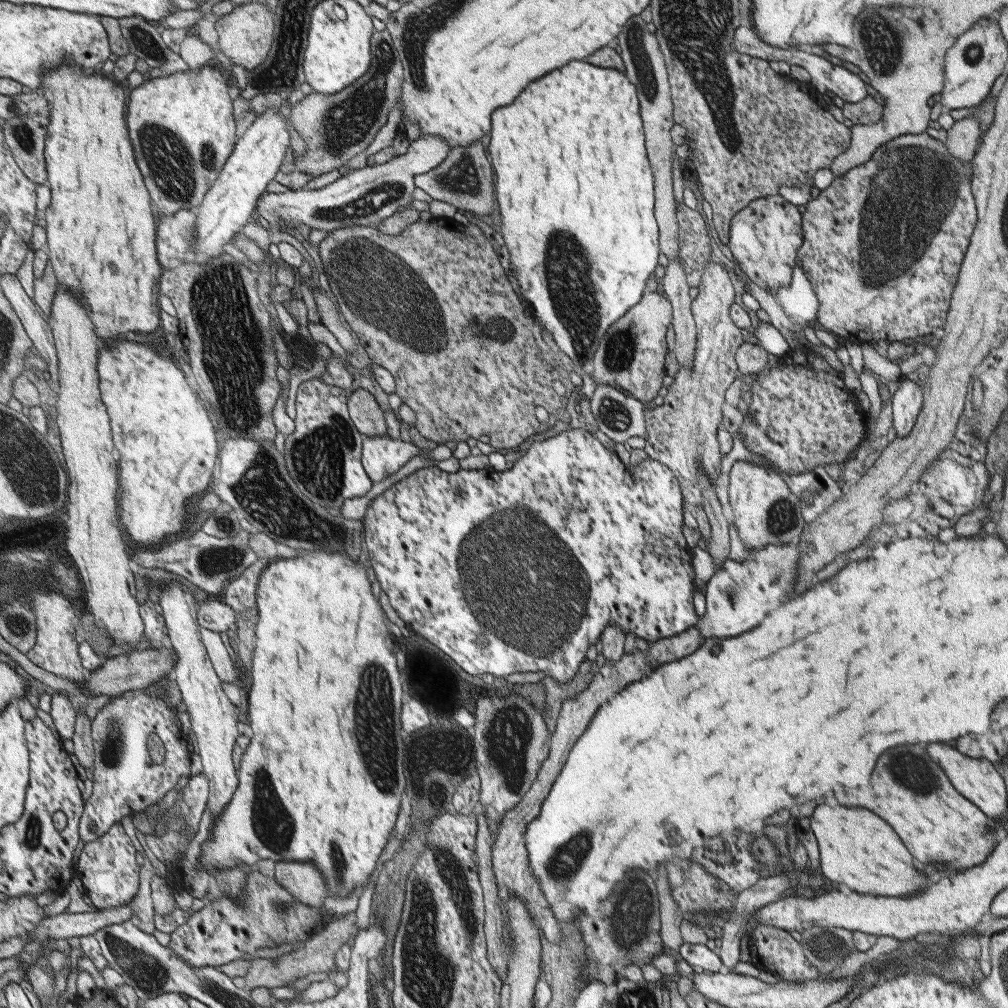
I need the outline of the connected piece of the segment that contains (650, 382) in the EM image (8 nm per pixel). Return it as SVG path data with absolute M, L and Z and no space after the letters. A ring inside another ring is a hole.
M649 292L622 319L614 323L595 346L591 376L600 385L620 388L643 403L656 398L666 376L666 332L674 323L674 306L666 296Z

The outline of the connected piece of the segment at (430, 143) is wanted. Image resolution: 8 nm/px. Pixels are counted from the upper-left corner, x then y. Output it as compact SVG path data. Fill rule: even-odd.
M420 134L418 140L410 142L408 151L405 154L398 155L383 164L350 170L347 175L342 176L336 182L330 183L322 189L311 190L303 188L300 190L288 190L285 193L264 194L255 218L260 223L266 223L271 228L278 230L282 230L282 228L298 228L302 224L307 224L311 228L332 233L347 226L373 226L382 222L385 218L395 216L395 212L400 208L411 206L412 200L414 200L412 195L415 188L414 177L417 174L426 174L426 172L436 168L448 156L451 149L451 146L442 137Z

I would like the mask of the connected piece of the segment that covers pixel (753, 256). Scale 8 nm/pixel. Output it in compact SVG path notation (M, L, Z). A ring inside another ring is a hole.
M780 194L753 200L731 220L729 243L745 279L773 295L794 279L799 248L803 246L803 214Z

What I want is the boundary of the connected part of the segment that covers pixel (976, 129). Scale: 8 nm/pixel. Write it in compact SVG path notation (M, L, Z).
M968 116L955 121L950 130L946 131L945 145L951 151L952 156L964 160L965 163L974 158L983 137L980 132L981 123L982 121L976 116Z

